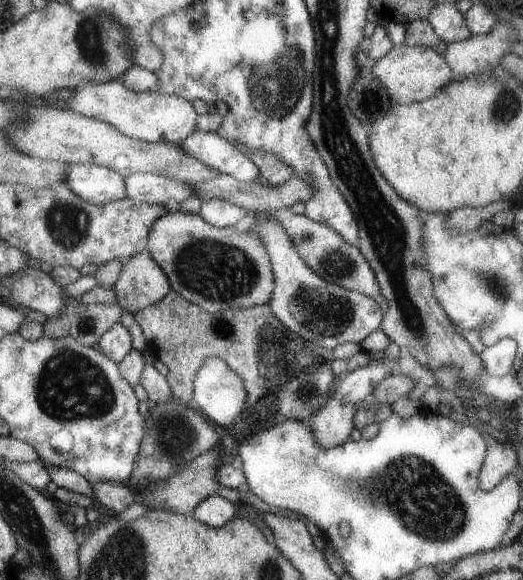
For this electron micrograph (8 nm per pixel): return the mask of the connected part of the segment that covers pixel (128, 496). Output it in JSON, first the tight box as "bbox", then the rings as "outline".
{"bbox":[90,482,136,513],"outline":[[[99,482],[90,483],[91,485],[91,499],[96,499],[107,509],[121,513],[127,505],[131,505],[136,500],[136,495],[133,490],[124,483],[109,483]]]}

